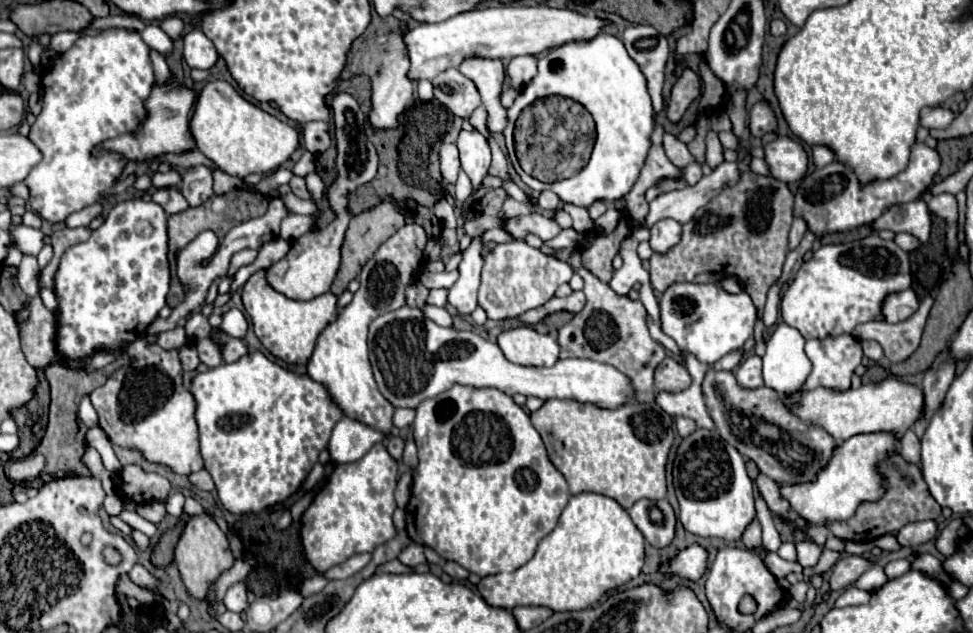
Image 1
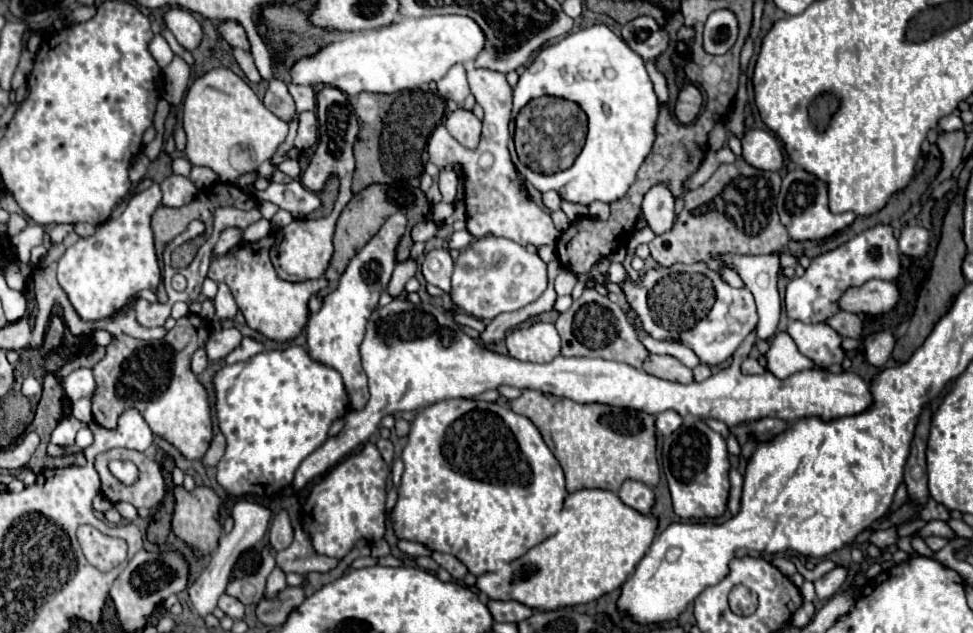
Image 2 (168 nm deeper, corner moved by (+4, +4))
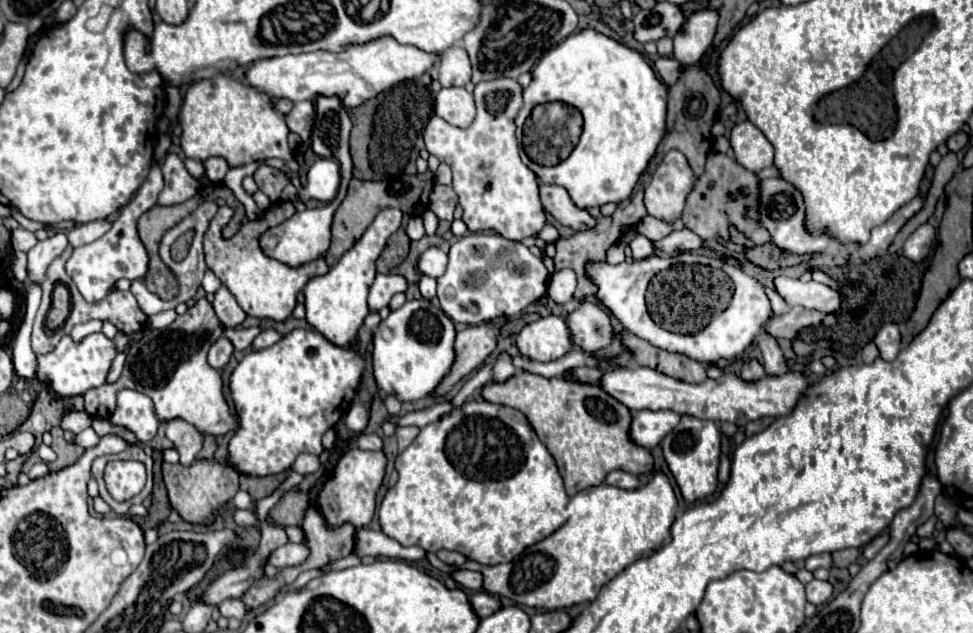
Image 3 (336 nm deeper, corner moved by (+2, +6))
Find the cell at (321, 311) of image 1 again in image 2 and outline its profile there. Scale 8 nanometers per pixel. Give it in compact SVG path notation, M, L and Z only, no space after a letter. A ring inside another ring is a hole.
M265 237L255 243L243 243L237 251L229 251L221 257L213 255L213 261L209 265L209 279L223 281L231 289L237 307L251 329L257 329L265 337L283 343L295 339L303 331L309 317L307 301L311 295L327 287L327 279L319 277L299 283L279 279L275 267L269 261L269 247L269 237Z

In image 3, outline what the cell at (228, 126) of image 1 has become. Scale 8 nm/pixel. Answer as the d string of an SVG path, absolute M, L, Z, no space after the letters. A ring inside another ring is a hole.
M217 75L191 83L183 99L179 121L183 129L181 149L185 157L197 161L223 157L229 167L243 167L259 159L279 157L287 161L293 157L287 145L289 127L285 125L285 119L273 111L263 93L239 79Z

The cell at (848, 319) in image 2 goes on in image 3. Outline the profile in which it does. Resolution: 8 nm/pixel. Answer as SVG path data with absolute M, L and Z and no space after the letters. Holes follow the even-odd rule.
M795 305L795 307L791 307L785 315L773 317L771 323L767 325L767 331L769 331L775 339L779 339L779 337L791 339L791 337L795 337L803 327L819 325L825 317L827 317L827 313L821 313L821 311L815 311L815 309L805 309L805 307L801 307L801 305Z

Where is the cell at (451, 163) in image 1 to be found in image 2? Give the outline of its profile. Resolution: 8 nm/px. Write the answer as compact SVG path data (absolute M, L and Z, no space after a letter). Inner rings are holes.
M441 171L439 175L439 191L445 203L451 203L453 207L459 207L459 199L457 199L457 175L453 171Z

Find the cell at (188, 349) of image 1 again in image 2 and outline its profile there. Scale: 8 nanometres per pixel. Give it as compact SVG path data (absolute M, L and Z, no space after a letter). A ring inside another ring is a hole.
M197 349L197 351L193 353L193 357L191 357L191 369L193 369L197 375L207 369L207 353L205 353L205 349Z

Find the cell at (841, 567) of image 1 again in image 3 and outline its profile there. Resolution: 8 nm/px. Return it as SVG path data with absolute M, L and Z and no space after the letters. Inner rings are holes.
M813 579L811 583L805 585L805 589L807 589L807 601L813 605L823 605L833 595L833 585L829 581L821 581L821 579Z

